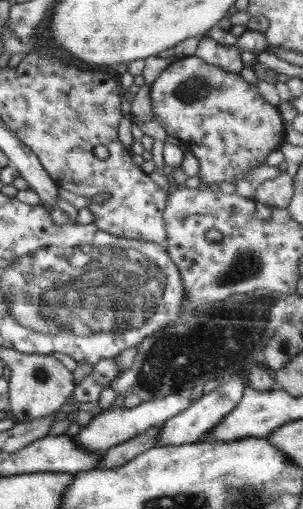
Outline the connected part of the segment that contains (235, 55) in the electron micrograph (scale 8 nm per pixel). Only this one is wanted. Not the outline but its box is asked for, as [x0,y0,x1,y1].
[194,36,244,73]

